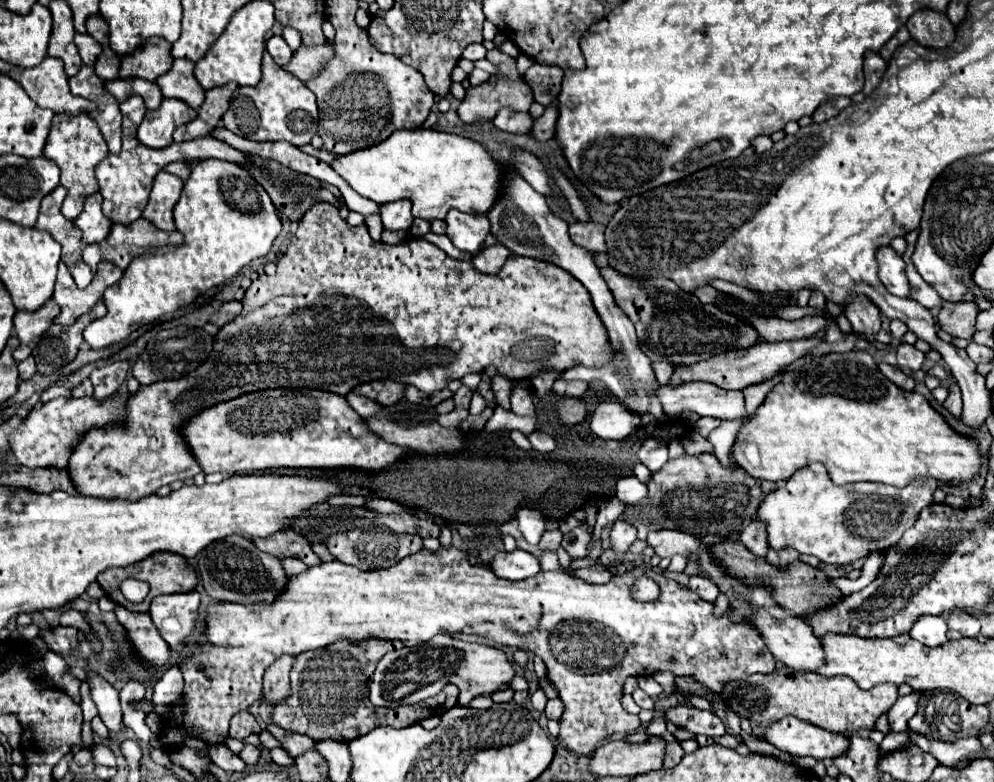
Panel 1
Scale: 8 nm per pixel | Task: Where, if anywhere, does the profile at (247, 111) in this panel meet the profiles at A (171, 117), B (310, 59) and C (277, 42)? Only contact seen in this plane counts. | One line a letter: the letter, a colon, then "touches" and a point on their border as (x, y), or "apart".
A: apart
B: touches (293, 75)
C: touches (273, 59)

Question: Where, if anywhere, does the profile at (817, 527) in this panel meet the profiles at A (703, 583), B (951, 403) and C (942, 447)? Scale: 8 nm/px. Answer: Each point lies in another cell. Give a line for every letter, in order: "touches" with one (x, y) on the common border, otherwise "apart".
A: apart
B: apart
C: touches (856, 482)

